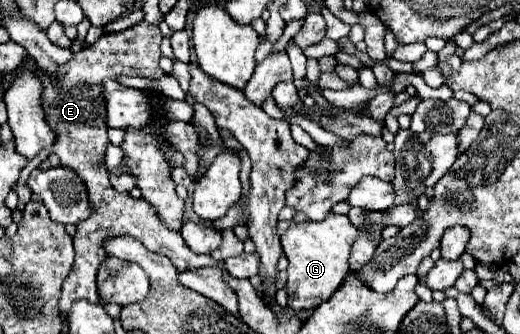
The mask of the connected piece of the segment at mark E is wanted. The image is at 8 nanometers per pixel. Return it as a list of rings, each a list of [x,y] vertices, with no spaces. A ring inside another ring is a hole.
[[[145,21],[119,31],[119,33],[103,33],[91,49],[83,49],[83,65],[77,67],[77,79],[75,75],[67,77],[67,71],[61,71],[59,81],[51,81],[43,71],[39,77],[43,79],[43,109],[47,115],[47,123],[57,133],[55,153],[61,159],[63,167],[75,169],[83,183],[89,189],[93,215],[77,225],[77,233],[73,237],[75,245],[75,265],[71,269],[71,275],[63,283],[61,293],[61,317],[67,317],[69,305],[77,299],[87,299],[91,303],[99,301],[97,293],[97,269],[105,259],[103,253],[103,241],[107,237],[117,235],[131,235],[139,239],[147,249],[167,255],[177,271],[193,269],[193,267],[207,267],[207,265],[219,265],[221,261],[215,261],[211,255],[195,255],[183,241],[181,233],[169,231],[169,227],[159,219],[155,209],[145,199],[133,199],[129,193],[119,193],[109,185],[109,171],[103,165],[105,161],[105,147],[109,145],[107,139],[107,123],[105,123],[105,105],[103,105],[103,79],[115,79],[119,75],[127,77],[147,77],[147,79],[159,79],[163,77],[163,69],[159,67],[161,57],[161,31],[155,25],[149,25]]]

